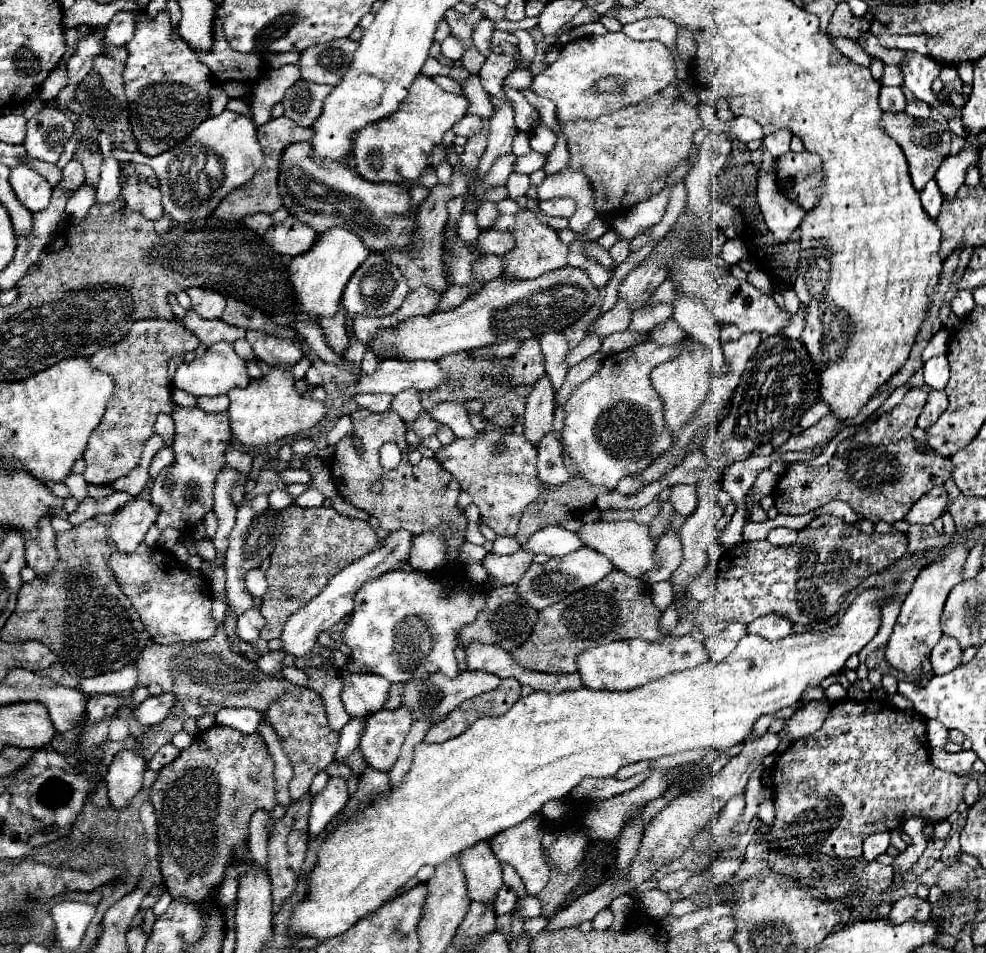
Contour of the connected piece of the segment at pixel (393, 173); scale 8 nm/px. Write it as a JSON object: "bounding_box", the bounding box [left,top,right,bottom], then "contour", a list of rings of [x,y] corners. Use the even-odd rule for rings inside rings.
{"bounding_box":[354,75,466,183],"contour":[[[418,75],[400,105],[400,111],[392,119],[370,123],[354,141],[356,173],[372,183],[404,183],[418,181],[422,171],[430,165],[428,157],[434,147],[442,143],[442,137],[466,115],[466,99],[442,91],[430,77]]]}

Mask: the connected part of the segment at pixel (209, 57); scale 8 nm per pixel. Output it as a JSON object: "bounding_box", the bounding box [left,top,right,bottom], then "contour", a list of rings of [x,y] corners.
{"bounding_box":[198,19,262,83],"contour":[[[218,19],[214,23],[214,47],[208,53],[198,53],[198,59],[212,71],[218,83],[226,83],[230,79],[254,83],[262,73],[262,57],[256,53],[234,51],[224,39]]]}

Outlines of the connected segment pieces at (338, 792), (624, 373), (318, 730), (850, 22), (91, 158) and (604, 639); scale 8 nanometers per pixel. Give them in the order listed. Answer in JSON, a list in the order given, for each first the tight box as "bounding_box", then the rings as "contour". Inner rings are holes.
[{"bounding_box":[310,777,348,835],"contour":[[[330,777],[328,785],[314,797],[310,811],[310,835],[320,835],[348,801],[348,785],[342,777]]]},{"bounding_box":[562,341,680,489],"contour":[[[648,341],[644,345],[636,345],[632,349],[608,355],[598,373],[594,373],[586,383],[578,385],[572,391],[572,395],[564,403],[566,417],[562,429],[562,447],[564,453],[574,461],[580,477],[584,477],[588,483],[614,489],[622,477],[644,471],[670,447],[672,435],[664,421],[662,399],[650,385],[650,371],[670,357],[676,357],[676,351],[680,351],[680,343],[658,347],[654,341]]]},{"bounding_box":[266,687,340,799],"contour":[[[304,687],[296,689],[290,695],[284,695],[280,701],[276,701],[268,709],[266,715],[268,715],[268,721],[272,723],[272,727],[276,729],[276,733],[280,735],[284,753],[288,755],[288,759],[294,767],[294,777],[290,781],[290,795],[292,795],[292,799],[300,799],[308,793],[314,775],[318,771],[324,771],[334,761],[340,733],[332,731],[328,727],[328,719],[322,709],[320,695],[316,691],[304,689]]]},{"bounding_box":[828,3,871,39],"contour":[[[838,3],[830,23],[828,23],[828,35],[830,37],[846,37],[846,39],[858,39],[869,30],[871,21],[866,18],[858,19],[852,15],[848,3]]]},{"bounding_box":[74,141,102,185],"contour":[[[80,141],[74,157],[80,159],[80,163],[82,163],[84,169],[86,169],[86,183],[96,185],[96,183],[98,183],[98,177],[100,177],[100,165],[102,165],[102,155],[100,155],[100,151],[90,153],[88,147]]]},{"bounding_box":[510,571,668,673],"contour":[[[614,571],[612,575],[608,575],[608,579],[602,579],[600,583],[586,587],[584,591],[576,591],[540,611],[530,639],[524,645],[512,649],[510,655],[516,663],[520,663],[520,667],[530,671],[576,673],[576,657],[580,655],[580,651],[586,651],[590,647],[634,637],[646,641],[662,639],[668,633],[664,633],[660,625],[656,625],[660,617],[662,613],[652,603],[650,587],[644,585],[642,579],[624,575],[622,571]]]}]

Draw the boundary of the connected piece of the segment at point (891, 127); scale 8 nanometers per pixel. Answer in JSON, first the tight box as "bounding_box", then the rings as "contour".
{"bounding_box":[882,113,950,191],"contour":[[[884,113],[882,127],[892,139],[902,147],[912,175],[912,185],[916,191],[922,191],[930,179],[934,179],[942,161],[950,155],[950,129],[934,119],[912,119],[906,113]]]}

